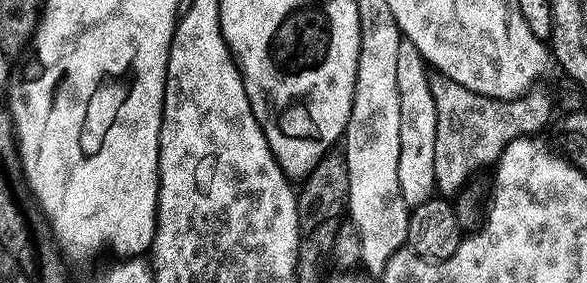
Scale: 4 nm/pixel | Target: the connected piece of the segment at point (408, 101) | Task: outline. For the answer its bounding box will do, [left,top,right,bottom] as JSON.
[397,41,437,208]

